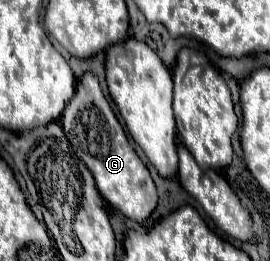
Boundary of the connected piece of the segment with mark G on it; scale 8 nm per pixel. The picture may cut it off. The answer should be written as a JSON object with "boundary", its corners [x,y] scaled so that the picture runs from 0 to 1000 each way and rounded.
{"boundary":[[[311,280],[281,326],[274,372],[252,387],[230,441],[230,494],[252,525],[281,594],[326,632],[341,655],[370,747],[430,801],[444,801],[467,831],[496,847],[533,847],[578,801],[578,716],[548,640],[504,594],[496,563],[467,533],[452,479],[437,471],[407,395],[393,387],[363,303],[341,280]]]}

